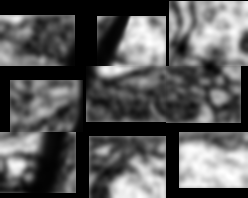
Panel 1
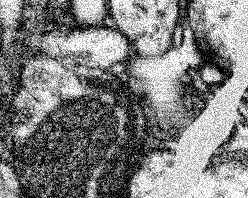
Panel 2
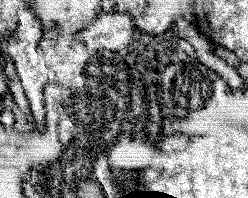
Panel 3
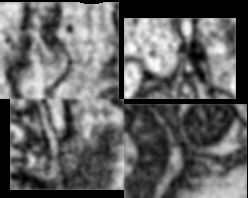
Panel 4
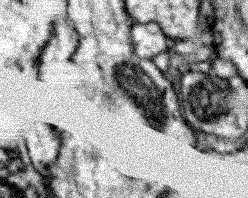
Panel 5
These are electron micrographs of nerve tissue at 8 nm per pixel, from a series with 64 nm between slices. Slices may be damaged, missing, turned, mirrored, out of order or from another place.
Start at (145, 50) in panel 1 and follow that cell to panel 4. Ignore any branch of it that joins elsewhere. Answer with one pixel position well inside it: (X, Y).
(155, 38)

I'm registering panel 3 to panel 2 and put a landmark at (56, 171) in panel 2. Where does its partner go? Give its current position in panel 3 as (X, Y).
(80, 193)

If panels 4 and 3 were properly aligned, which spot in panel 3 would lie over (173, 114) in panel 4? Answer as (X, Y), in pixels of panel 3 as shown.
(157, 77)

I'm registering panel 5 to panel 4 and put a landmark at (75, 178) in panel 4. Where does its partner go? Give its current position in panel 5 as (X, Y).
(46, 190)

